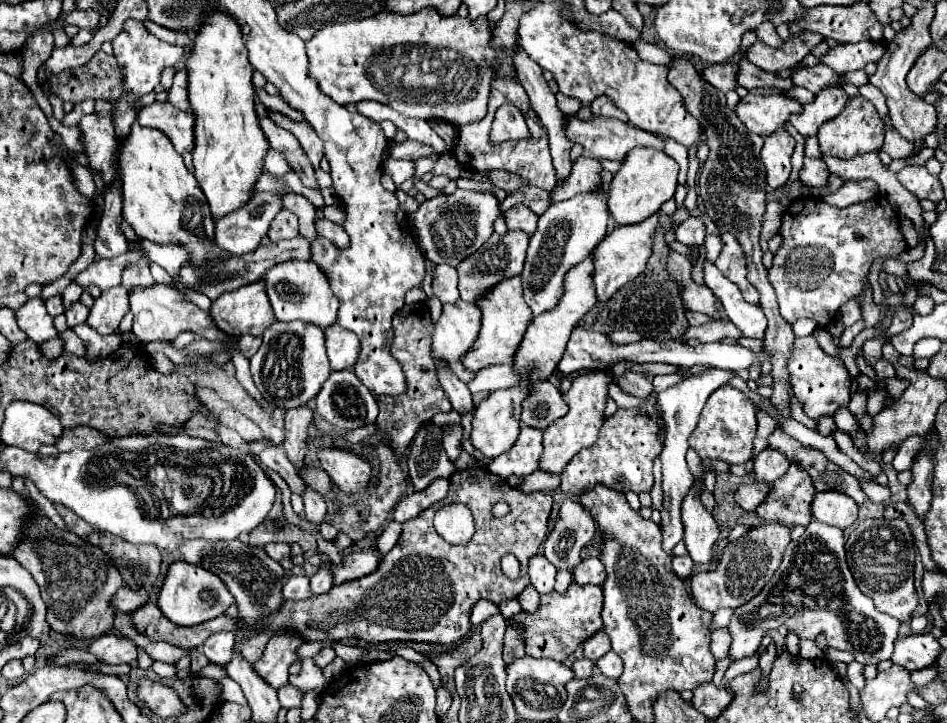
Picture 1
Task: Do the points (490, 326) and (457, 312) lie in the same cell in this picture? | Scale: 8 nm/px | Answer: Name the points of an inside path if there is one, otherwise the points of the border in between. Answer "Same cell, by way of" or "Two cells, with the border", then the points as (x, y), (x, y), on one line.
Two cells, with the border (474, 374), (463, 367), (461, 359), (477, 340), (481, 328), (482, 313), (476, 304)

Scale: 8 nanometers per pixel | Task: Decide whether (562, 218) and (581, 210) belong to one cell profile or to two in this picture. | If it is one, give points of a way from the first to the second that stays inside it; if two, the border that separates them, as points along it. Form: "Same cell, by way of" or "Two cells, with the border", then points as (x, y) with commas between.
Same cell, by way of (569, 209)

